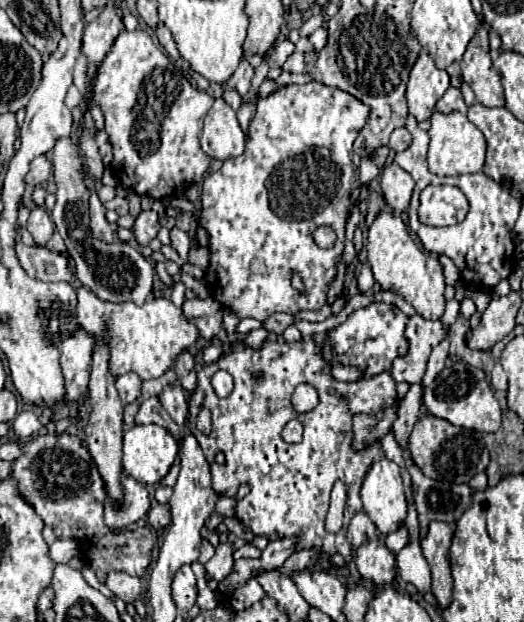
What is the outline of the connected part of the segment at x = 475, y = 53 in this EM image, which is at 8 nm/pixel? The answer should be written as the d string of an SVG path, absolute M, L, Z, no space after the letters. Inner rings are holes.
M480 22L476 36L470 40L464 60L462 60L462 78L472 86L476 100L486 108L498 108L506 104L504 88L498 72L492 66L488 54L488 24Z

